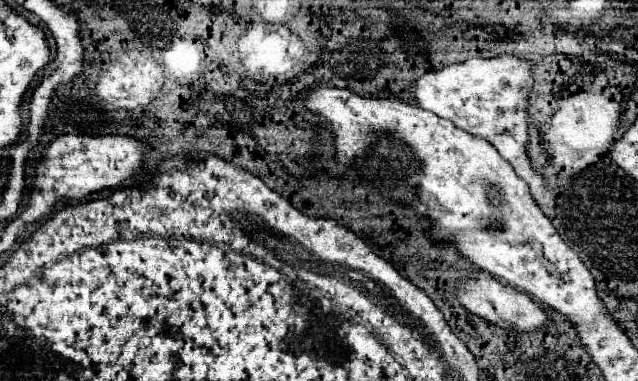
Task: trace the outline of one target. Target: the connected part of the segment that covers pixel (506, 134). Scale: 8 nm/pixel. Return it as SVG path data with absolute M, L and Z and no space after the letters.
M500 55L494 59L468 59L464 63L452 63L444 69L430 71L420 79L410 83L410 93L414 95L418 107L436 113L438 117L450 119L456 127L484 137L490 141L500 155L516 169L516 173L530 185L534 199L542 211L554 215L554 195L544 185L542 175L530 165L526 155L528 143L528 93L532 87L530 63L514 55Z

